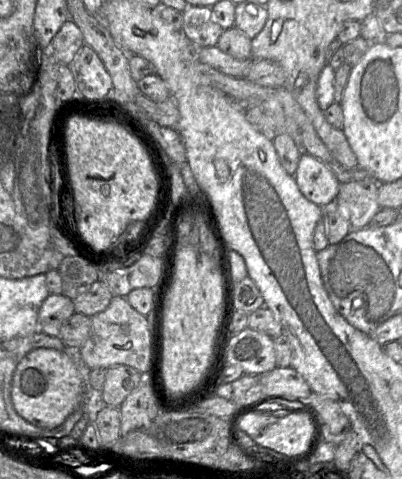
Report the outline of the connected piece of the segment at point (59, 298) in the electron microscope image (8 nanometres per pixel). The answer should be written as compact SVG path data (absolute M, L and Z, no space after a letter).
M50 294L39 310L39 330L52 337L60 337L63 324L74 313L73 300L63 294Z

